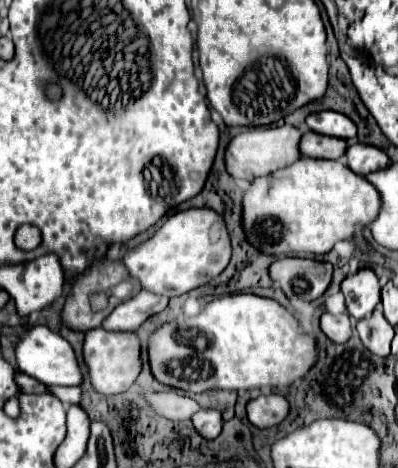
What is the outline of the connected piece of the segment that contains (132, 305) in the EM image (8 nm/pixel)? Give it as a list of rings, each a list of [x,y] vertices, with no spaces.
[[[141,290],[131,300],[119,304],[103,322],[103,326],[107,330],[137,330],[149,316],[163,312],[167,304],[169,304],[167,296]]]

